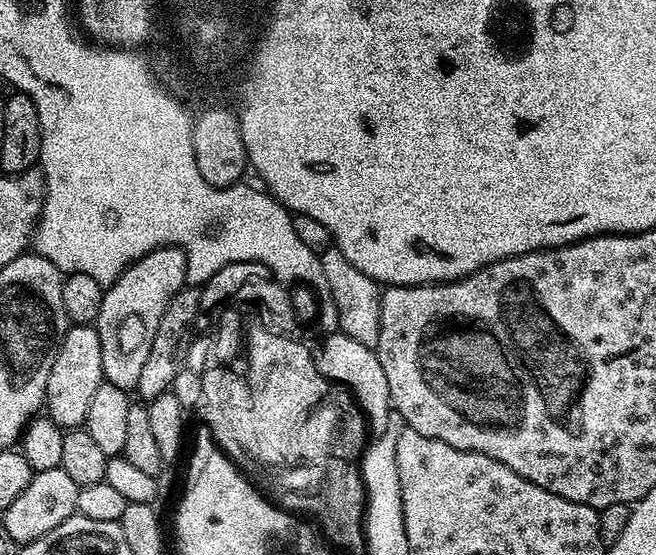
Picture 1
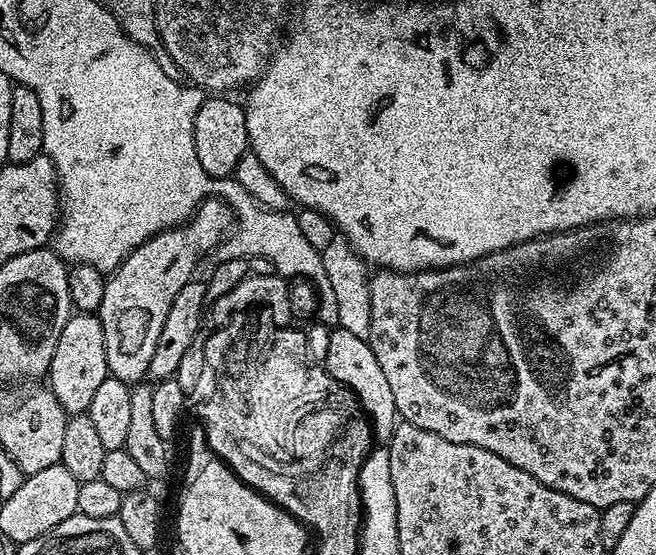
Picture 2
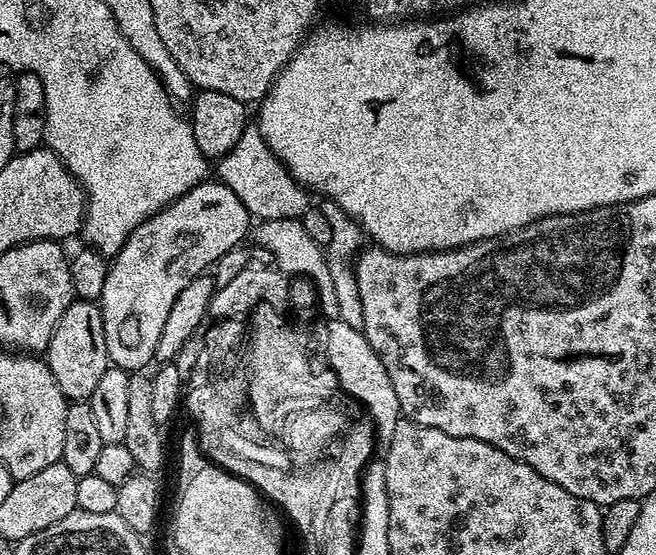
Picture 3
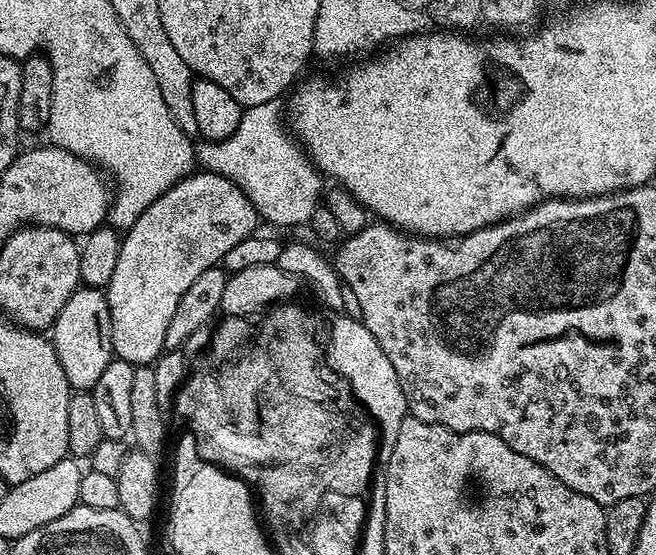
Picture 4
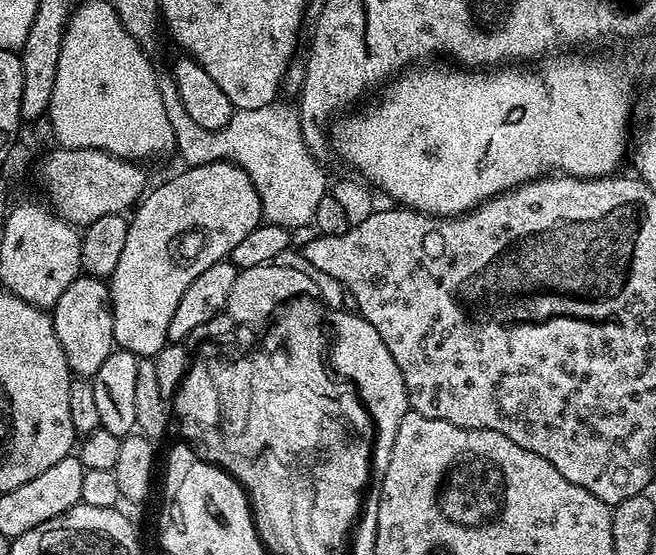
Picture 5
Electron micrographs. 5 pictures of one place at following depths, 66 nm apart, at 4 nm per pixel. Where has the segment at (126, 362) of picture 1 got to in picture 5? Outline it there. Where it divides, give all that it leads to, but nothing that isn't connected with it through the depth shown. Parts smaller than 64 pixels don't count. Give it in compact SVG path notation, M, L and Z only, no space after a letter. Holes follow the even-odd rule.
M219 160L197 168L185 167L183 171L178 173L177 176L170 177L165 184L158 185L156 189L153 187L135 205L134 211L128 220L126 246L122 250L122 258L118 258L118 266L114 266L114 274L110 277L112 321L114 322L114 338L116 339L115 347L125 352L132 352L137 358L155 358L163 350L165 344L169 343L170 318L174 318L174 310L178 310L178 302L182 302L182 294L186 294L186 290L190 287L190 282L194 282L194 278L198 278L198 274L202 274L202 270L207 270L209 266L214 266L214 262L229 259L234 246L238 246L238 242L242 242L242 238L246 238L246 234L250 234L255 228L260 227L262 223L260 195L258 190L254 190L246 170L241 168L239 164L232 164L228 160Z

